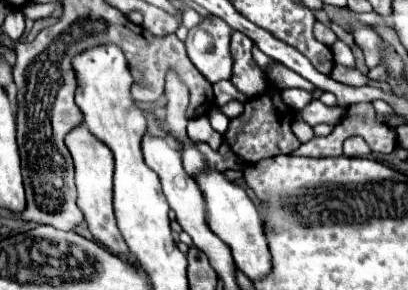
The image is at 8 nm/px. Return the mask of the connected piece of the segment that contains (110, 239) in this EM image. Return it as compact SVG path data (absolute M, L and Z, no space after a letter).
M86 125L74 127L66 135L66 147L74 159L76 167L76 187L78 187L78 207L84 213L84 219L90 227L90 233L94 239L112 251L114 255L128 255L126 241L122 239L116 219L114 219L114 209L112 209L112 175L114 175L114 157L108 145L104 145L100 139L96 139Z

